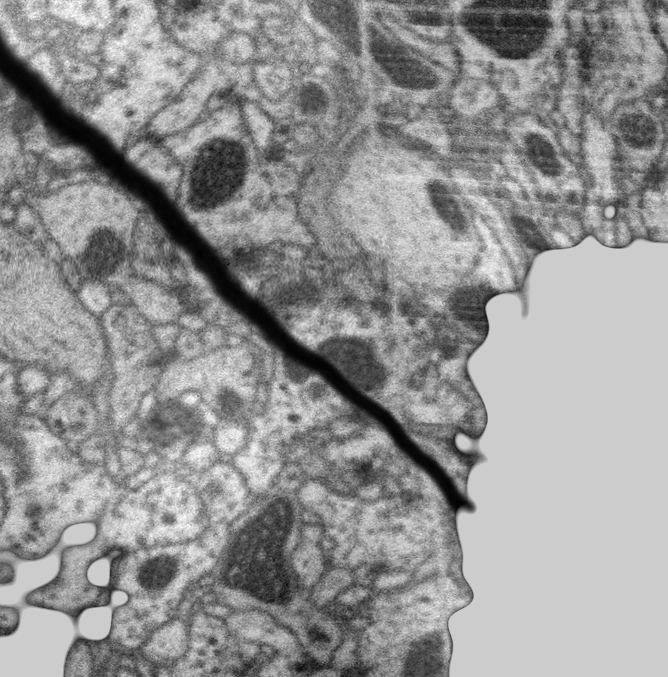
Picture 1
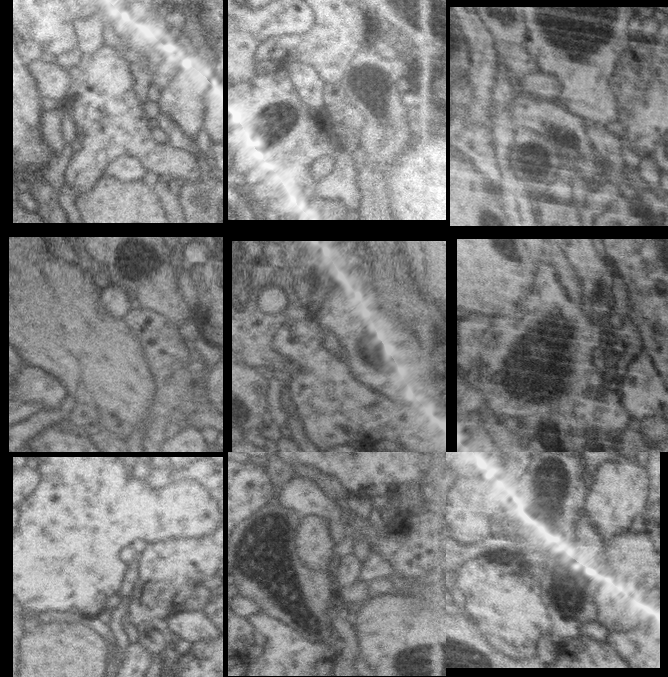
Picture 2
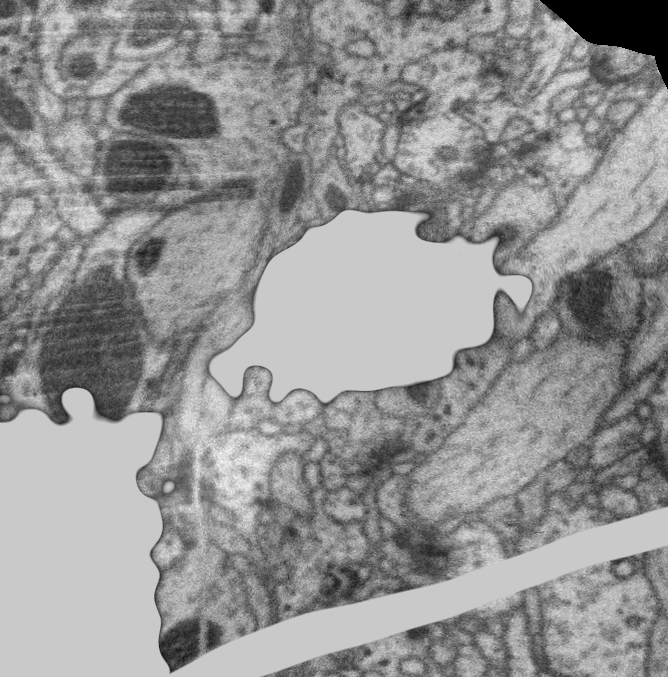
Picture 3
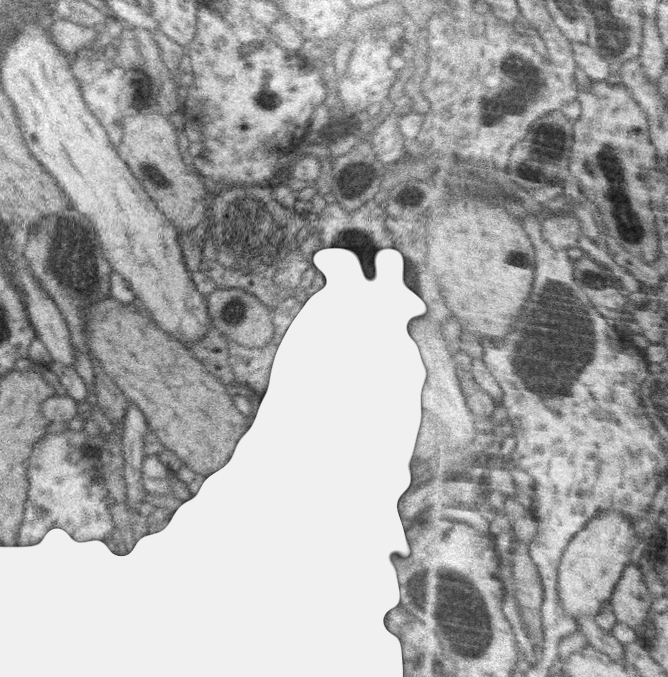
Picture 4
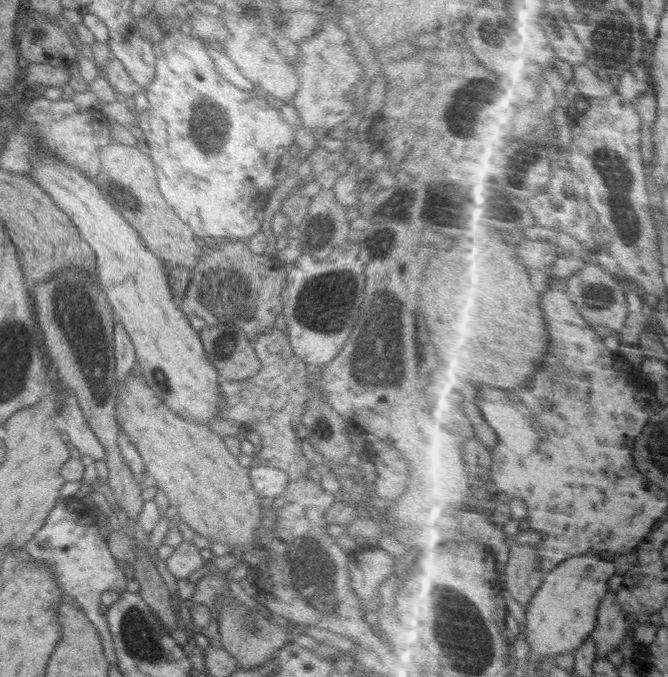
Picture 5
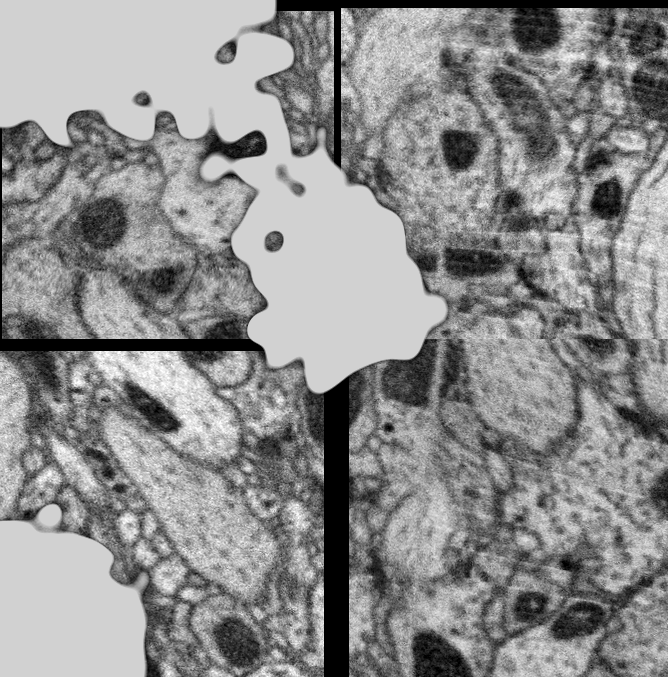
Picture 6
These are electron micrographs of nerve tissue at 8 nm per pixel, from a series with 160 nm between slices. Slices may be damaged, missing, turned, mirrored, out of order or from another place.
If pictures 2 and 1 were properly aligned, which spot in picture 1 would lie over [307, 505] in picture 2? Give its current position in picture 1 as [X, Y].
[302, 499]

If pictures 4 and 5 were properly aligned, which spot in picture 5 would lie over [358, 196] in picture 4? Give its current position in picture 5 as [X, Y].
[329, 240]

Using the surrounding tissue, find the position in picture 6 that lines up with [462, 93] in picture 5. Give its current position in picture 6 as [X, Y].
[461, 137]

